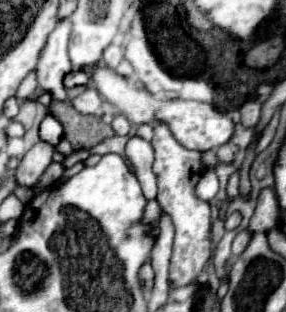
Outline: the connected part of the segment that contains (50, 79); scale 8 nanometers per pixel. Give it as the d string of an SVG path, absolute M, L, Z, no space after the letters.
M63 18L57 22L55 30L49 34L45 48L39 56L39 86L49 90L54 98L62 96L64 102L71 102L67 90L63 88L63 78L73 70L67 56L67 42L71 34L71 20Z

